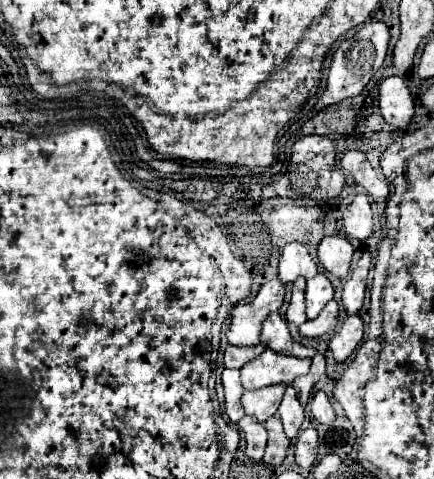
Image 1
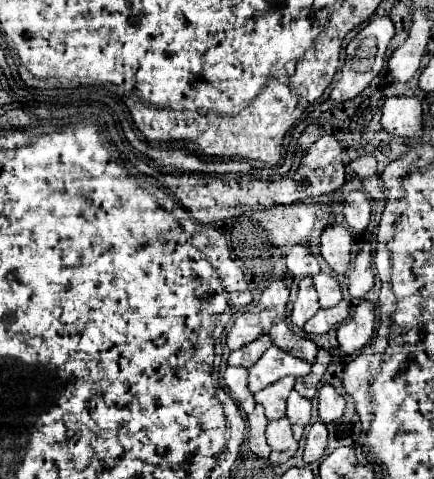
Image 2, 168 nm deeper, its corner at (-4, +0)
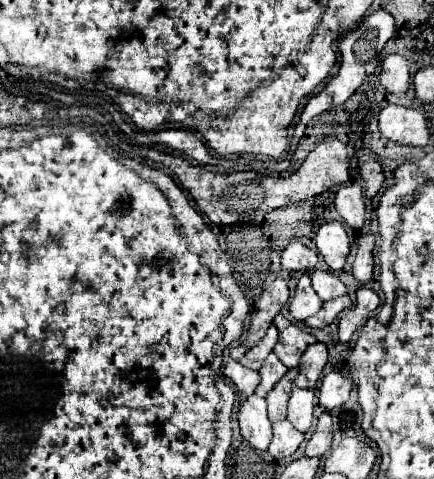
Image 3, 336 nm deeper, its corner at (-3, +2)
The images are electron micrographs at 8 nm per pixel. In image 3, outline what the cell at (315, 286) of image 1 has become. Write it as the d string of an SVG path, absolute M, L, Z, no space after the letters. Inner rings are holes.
M312 270L312 272L310 272L310 278L312 278L312 286L314 286L316 294L318 294L324 302L334 300L334 298L346 294L344 282L342 282L336 274L332 274L332 272L328 272L328 270Z

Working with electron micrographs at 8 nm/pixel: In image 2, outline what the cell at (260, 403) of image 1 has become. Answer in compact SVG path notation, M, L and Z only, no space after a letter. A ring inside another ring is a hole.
M287 376L255 394L255 402L263 406L265 416L269 420L277 420L285 416L285 402L287 402L289 392L293 390L293 384L295 384L295 378Z

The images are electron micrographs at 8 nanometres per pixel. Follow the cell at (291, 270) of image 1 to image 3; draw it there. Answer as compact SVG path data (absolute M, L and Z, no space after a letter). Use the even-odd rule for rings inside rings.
M290 242L282 252L282 266L292 272L310 272L318 262L318 254L302 242Z

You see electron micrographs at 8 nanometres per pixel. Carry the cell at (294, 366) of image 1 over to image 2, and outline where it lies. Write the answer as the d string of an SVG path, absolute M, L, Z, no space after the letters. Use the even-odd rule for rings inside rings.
M271 346L251 368L249 368L249 390L257 392L279 378L285 376L307 376L311 370L311 364L291 356L289 352Z

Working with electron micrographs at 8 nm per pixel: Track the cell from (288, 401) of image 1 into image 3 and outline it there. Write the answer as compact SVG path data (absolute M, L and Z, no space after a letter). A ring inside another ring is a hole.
M294 388L288 402L288 420L296 430L308 432L312 424L312 410L314 410L314 390Z

